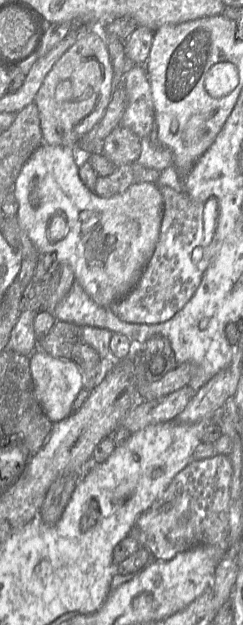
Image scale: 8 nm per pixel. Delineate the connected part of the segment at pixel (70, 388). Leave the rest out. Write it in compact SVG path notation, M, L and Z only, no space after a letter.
M42 349L30 356L30 368L34 383L35 396L47 417L57 423L72 413L73 403L84 387L82 371L72 359L54 357Z

